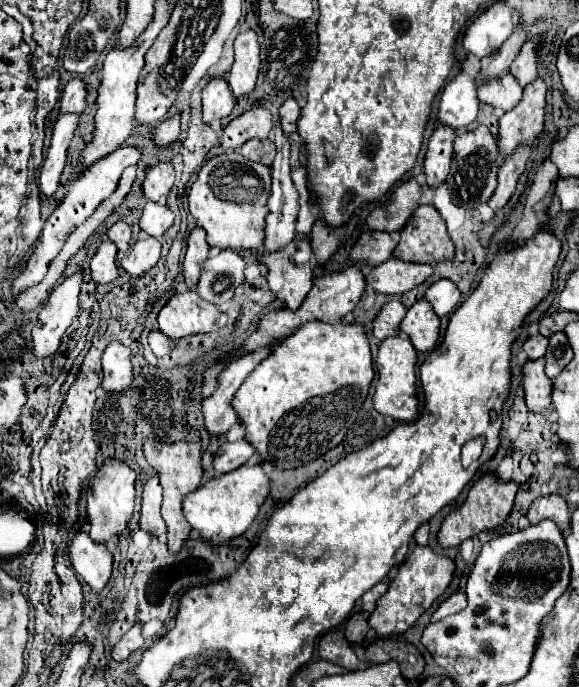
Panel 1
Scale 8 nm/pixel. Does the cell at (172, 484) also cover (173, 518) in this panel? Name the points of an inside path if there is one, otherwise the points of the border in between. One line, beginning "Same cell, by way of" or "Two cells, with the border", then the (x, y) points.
Same cell, by way of (173, 501)

